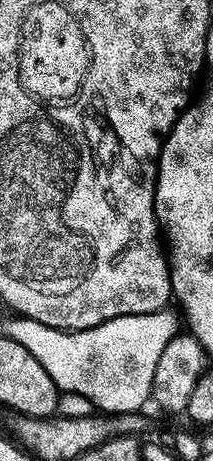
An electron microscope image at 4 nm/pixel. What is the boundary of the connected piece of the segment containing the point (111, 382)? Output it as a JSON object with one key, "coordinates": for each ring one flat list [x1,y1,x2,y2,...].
{"coordinates":[[166,308,150,314,115,316,95,328,86,330,56,330,34,322,31,326,33,329,31,349,35,360,39,360,43,368,47,368,47,376,51,376,51,380,61,392,66,395,67,393,78,394,79,397,86,398,91,405,98,406,101,409,98,411,105,414,135,413,142,409,141,405,145,401,150,401,159,356,163,356,163,348,167,348,167,344,171,344,171,340,178,337,179,334,177,318,179,322,179,314,176,309]]}

